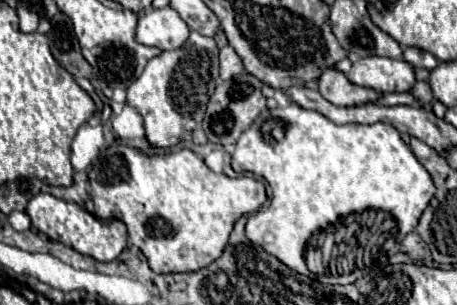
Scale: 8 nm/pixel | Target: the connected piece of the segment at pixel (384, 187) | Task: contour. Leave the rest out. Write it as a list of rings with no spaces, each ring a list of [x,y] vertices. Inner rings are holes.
[[[290,104],[286,108],[274,108],[264,110],[248,130],[242,132],[242,136],[236,142],[236,150],[232,154],[232,168],[234,172],[248,170],[252,174],[260,174],[268,180],[272,188],[272,202],[268,208],[258,210],[258,214],[252,214],[246,222],[246,238],[258,246],[262,246],[268,254],[276,256],[282,264],[292,268],[298,274],[304,274],[319,282],[330,285],[338,285],[334,280],[340,274],[332,275],[329,272],[313,274],[308,272],[304,262],[304,246],[312,232],[326,229],[328,224],[338,222],[340,218],[364,212],[364,210],[384,210],[392,216],[396,224],[394,238],[400,242],[408,232],[412,232],[418,224],[420,214],[430,204],[434,196],[434,182],[428,174],[428,170],[414,158],[412,150],[404,144],[398,130],[390,124],[344,124],[338,126],[330,122],[326,116],[314,110],[300,108],[298,104]]]

